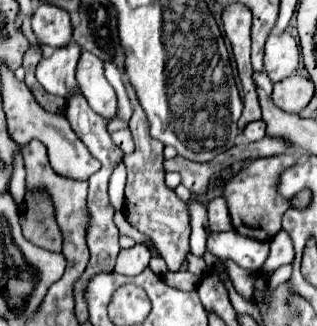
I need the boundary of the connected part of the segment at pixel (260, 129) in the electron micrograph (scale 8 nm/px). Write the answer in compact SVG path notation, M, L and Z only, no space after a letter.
M259 120L259 122L251 122L245 132L243 132L243 140L245 142L255 142L255 140L261 140L265 136L265 122Z

